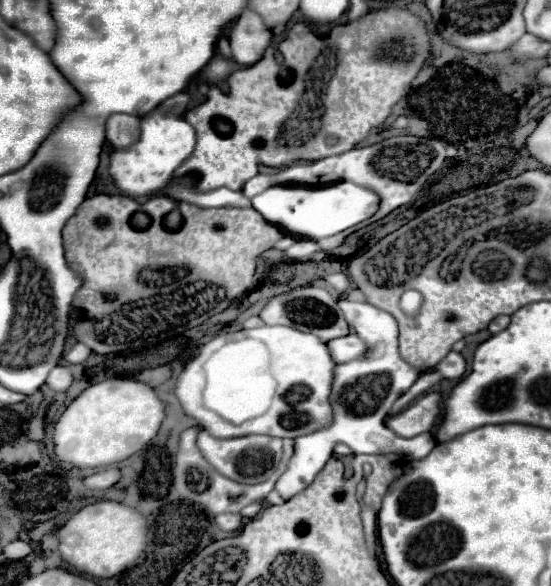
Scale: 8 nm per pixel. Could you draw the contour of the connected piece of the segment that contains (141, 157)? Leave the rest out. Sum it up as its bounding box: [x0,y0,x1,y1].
[109,110,195,196]

